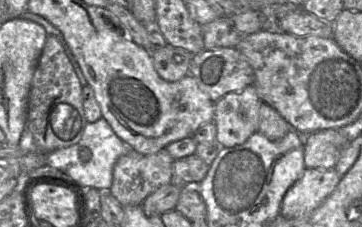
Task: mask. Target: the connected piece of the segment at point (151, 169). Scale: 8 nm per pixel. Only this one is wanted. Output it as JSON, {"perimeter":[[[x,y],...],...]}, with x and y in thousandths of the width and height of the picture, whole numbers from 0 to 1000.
{"perimeter":[[[456,652],[414,683],[395,683],[356,656],[315,727],[312,793],[301,841],[340,912],[392,903],[414,855],[445,819],[478,802],[481,705]]]}

